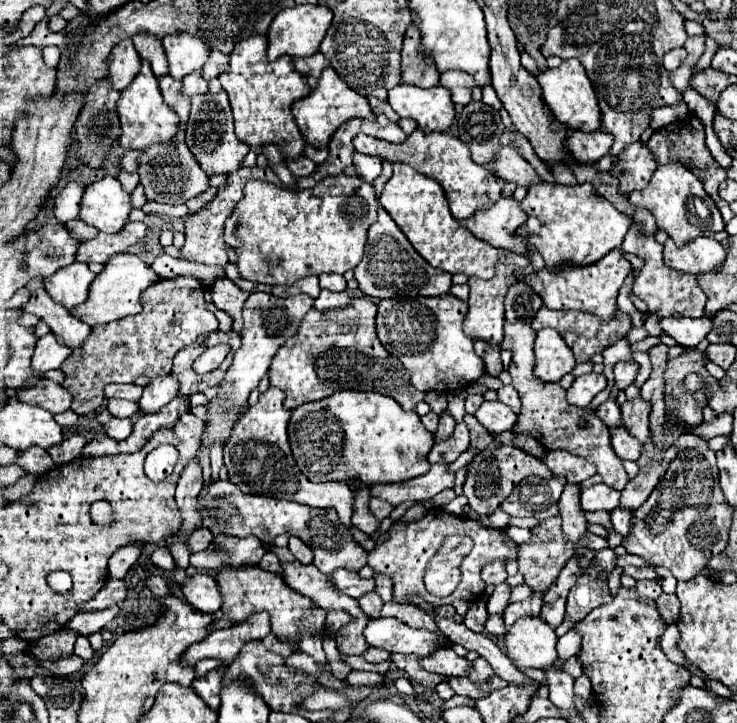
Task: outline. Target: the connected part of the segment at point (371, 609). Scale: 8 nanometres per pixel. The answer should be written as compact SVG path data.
M368 592L358 602L360 602L360 608L366 612L368 618L378 618L380 616L380 610L382 610L384 602L382 602L382 598L376 592Z

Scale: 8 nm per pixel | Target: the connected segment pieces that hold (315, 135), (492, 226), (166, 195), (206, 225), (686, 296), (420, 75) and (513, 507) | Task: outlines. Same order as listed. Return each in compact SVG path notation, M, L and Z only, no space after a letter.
M326 68L322 72L322 76L318 78L318 88L310 92L310 96L298 100L292 104L292 114L296 118L296 124L302 132L302 136L306 138L308 144L312 144L314 148L324 148L330 142L330 136L334 130L340 128L340 124L344 124L350 118L368 118L368 120L376 120L376 116L370 110L370 104L364 96L356 94L354 90L348 88L348 84L332 70Z
M500 198L490 210L474 214L464 226L478 238L488 242L494 248L512 250L516 254L528 254L532 246L526 242L526 237L516 235L516 230L526 222L526 214L512 198Z
M174 140L162 142L162 144L152 144L152 148L146 148L140 158L138 158L138 174L140 174L140 184L144 188L144 194L148 200L154 202L164 202L164 204L174 204L176 198L180 202L186 202L210 186L210 176L202 172L198 160L194 160L194 154L190 148L182 142L176 144Z
M254 166L254 168L240 168L238 172L230 174L228 176L228 186L224 190L218 190L218 196L204 210L200 210L198 214L188 214L186 216L186 244L182 248L182 258L194 260L194 262L204 262L204 264L210 264L210 266L222 266L222 268L228 264L228 254L224 250L224 238L222 238L224 222L232 214L234 206L242 200L244 184L250 178L258 178L258 180L282 186L278 176L270 168L258 168L258 166Z
M642 224L630 226L630 232L626 234L620 248L622 248L622 252L636 254L646 262L640 276L636 276L636 280L634 280L634 294L648 304L652 314L658 314L660 318L670 318L672 314L680 314L686 318L700 318L704 314L706 294L702 292L702 288L698 288L696 276L668 268L662 260L662 244L658 244L654 240L654 236L646 236Z
M418 20L410 24L404 36L404 48L402 48L402 82L432 88L438 84L438 68L426 52L422 52L422 64L420 64L420 28Z
M530 476L514 488L500 508L510 516L534 516L538 520L558 516L558 498L564 484L564 476L554 476L550 480Z

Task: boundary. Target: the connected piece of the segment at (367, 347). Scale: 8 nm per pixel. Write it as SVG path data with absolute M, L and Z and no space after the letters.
M354 298L348 306L326 310L326 312L318 312L316 308L312 308L304 316L298 332L290 340L286 340L286 344L282 344L282 348L276 352L270 366L270 386L276 386L286 394L286 400L284 400L286 410L294 410L302 404L316 402L338 390L368 390L368 392L386 394L394 398L404 410L414 410L416 404L424 400L424 394L412 386L410 376L406 368L402 366L402 362L394 358L392 354L388 354L386 348L380 344L376 336L374 318L376 318L376 304L370 302L368 298Z

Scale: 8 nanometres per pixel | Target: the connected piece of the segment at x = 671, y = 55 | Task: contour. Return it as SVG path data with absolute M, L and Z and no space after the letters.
M674 48L674 50L666 52L666 56L664 56L664 68L666 70L676 70L684 58L686 58L686 50L684 48Z

